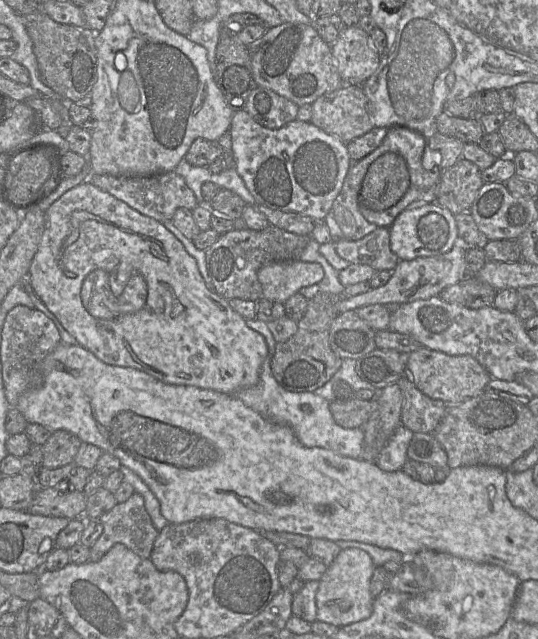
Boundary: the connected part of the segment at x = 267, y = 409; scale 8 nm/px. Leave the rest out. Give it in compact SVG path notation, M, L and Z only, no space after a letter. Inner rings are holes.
M259 319L246 320L247 326L260 333L268 346L268 354L260 369L259 381L256 385L237 391L234 397L240 399L247 407L260 414L266 420L290 427L298 441L305 447L320 447L331 450L336 454L353 459L361 459L364 442L362 427L343 428L339 426L329 409L330 402L314 392L291 392L281 387L271 371L271 358L275 353L276 340L267 324ZM304 405L311 407L310 413L302 409Z

